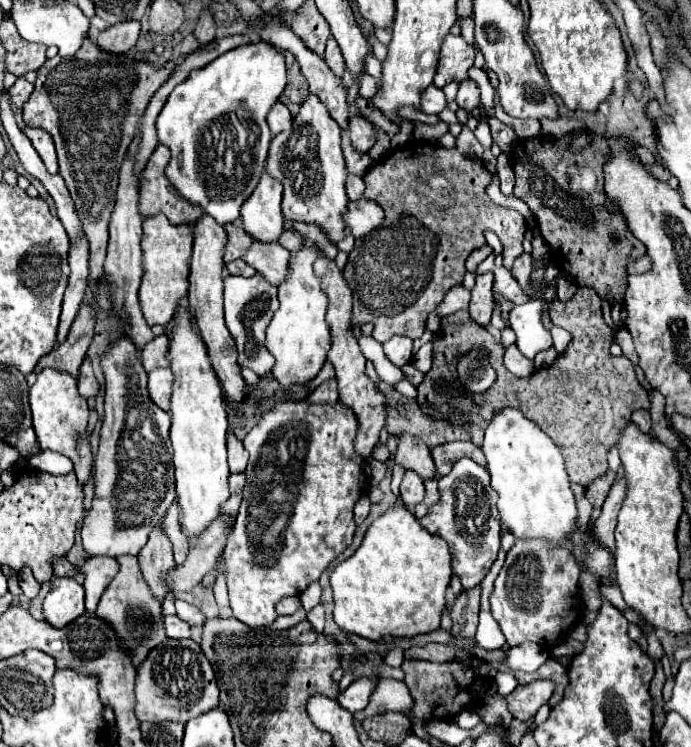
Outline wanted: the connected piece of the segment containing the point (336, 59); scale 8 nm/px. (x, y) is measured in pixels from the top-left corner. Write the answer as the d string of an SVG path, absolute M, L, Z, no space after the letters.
M334 37L328 39L328 45L326 45L326 53L324 53L324 61L326 65L334 71L336 77L342 77L344 75L344 59L342 59L342 53L340 53L340 47L336 43Z

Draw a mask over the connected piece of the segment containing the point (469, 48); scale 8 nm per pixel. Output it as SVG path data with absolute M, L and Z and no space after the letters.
M448 35L440 49L438 71L434 75L434 85L440 89L446 83L460 83L468 79L468 69L474 65L476 47L466 43L462 37Z

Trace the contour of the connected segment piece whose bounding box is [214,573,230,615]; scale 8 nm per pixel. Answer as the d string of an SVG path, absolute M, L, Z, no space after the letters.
M224 573L216 579L216 585L214 585L214 595L216 595L216 603L220 605L220 609L224 609L224 615L228 615L228 591L226 591L226 579L224 579Z

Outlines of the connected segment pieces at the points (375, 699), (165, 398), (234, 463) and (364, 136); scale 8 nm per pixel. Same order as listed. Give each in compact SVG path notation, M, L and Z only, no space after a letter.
M380 679L376 689L370 695L370 703L364 711L354 713L353 718L354 721L362 722L366 718L388 713L388 711L400 712L410 718L412 709L414 709L414 699L404 681Z
M168 367L154 369L148 375L148 395L162 409L170 411L170 395L172 395L172 373Z
M230 431L228 433L228 467L230 467L230 473L242 473L242 469L246 469L246 463L248 463L246 449L244 449L242 441L236 439L236 435Z
M362 115L350 119L350 137L354 149L366 153L376 143L376 135L378 135L378 127L374 127L374 123L366 123Z

